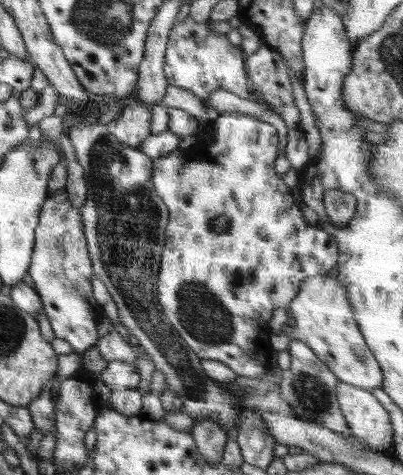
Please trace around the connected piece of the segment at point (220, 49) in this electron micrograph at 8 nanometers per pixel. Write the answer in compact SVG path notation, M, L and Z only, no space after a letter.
M187 16L183 22L177 21L170 30L164 57L164 75L169 85L179 86L189 91L192 96L199 96L203 102L217 90L225 90L244 99L257 100L258 95L249 92L247 88L246 57L240 47L231 44L226 35L214 32L209 23L195 22Z

